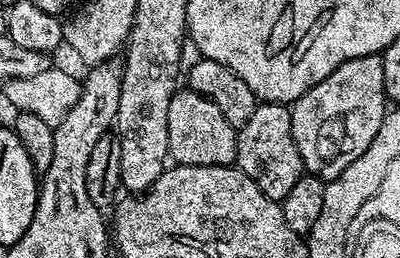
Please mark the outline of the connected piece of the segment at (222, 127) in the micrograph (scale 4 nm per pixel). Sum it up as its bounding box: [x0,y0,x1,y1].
[166,88,237,166]

